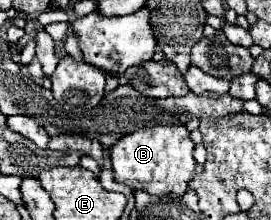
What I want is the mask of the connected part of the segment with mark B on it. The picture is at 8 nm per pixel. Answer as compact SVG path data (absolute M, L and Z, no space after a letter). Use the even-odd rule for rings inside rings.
M155 126L147 132L131 132L111 148L115 178L133 190L143 190L153 196L175 194L183 196L195 174L193 142L185 126Z

